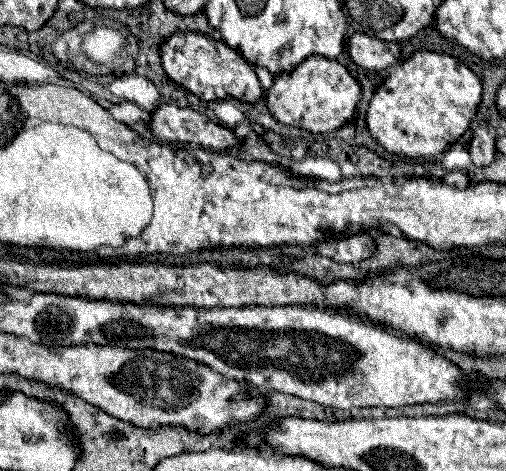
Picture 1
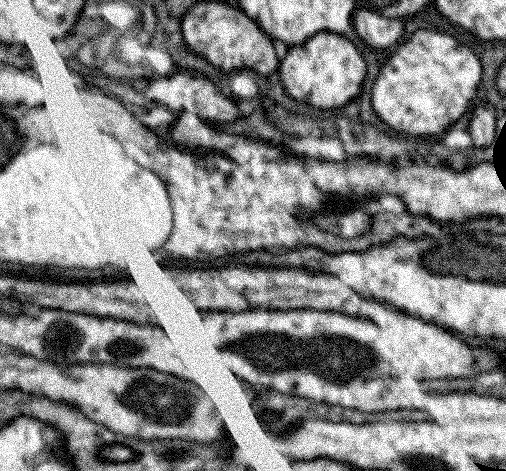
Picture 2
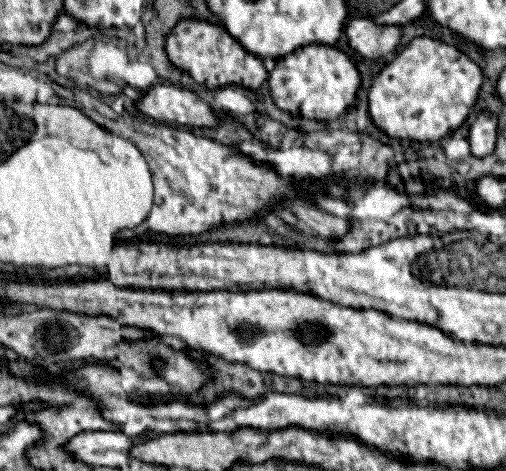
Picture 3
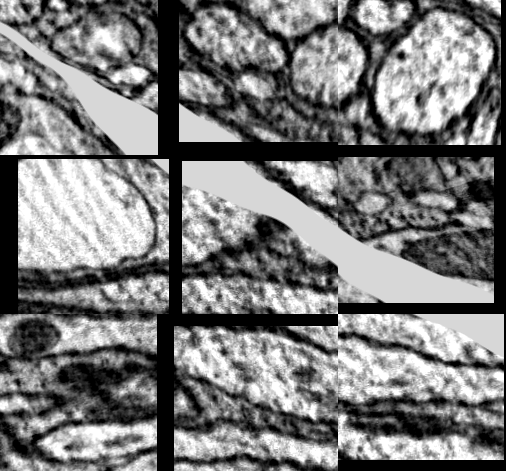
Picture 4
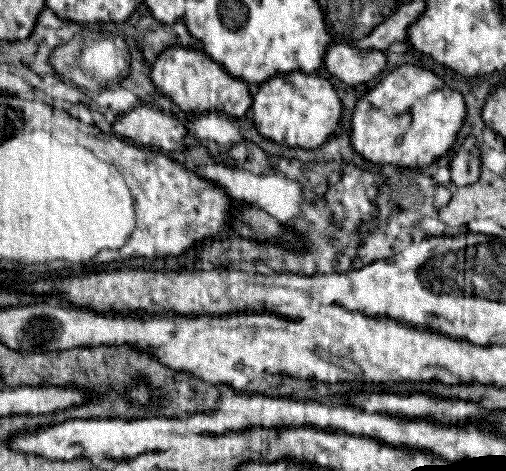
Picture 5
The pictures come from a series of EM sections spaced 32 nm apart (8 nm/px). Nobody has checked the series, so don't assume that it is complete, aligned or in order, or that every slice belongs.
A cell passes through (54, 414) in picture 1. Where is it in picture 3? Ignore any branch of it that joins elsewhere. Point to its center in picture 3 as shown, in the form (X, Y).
(7, 457)

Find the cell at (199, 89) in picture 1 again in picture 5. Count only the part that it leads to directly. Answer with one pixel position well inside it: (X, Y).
(190, 78)

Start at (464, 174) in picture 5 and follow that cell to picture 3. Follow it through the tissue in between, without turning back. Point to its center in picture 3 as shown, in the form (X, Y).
(482, 136)

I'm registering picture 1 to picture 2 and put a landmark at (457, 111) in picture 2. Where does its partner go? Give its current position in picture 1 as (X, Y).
(456, 132)

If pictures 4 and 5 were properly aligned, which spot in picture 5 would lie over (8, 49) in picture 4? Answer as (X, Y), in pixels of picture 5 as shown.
(6, 58)

